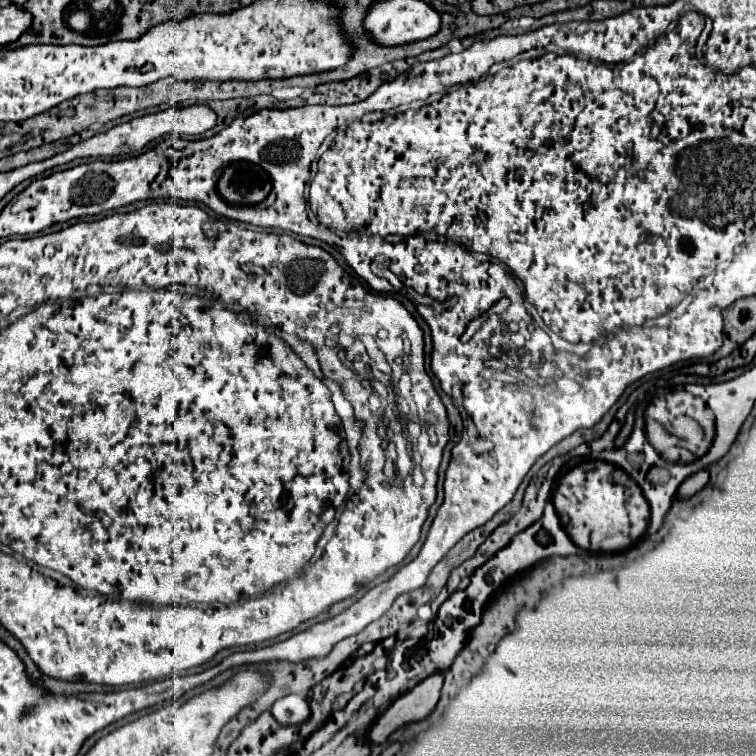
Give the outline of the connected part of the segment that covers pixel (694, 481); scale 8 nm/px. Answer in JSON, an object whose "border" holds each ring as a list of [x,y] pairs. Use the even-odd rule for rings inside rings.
{"border":[[[707,470],[695,472],[695,474],[689,476],[689,478],[681,484],[681,488],[677,490],[677,492],[681,492],[679,498],[689,498],[689,496],[693,496],[695,492],[699,492],[699,490],[707,484],[707,480],[709,480],[709,472],[707,472]]]}

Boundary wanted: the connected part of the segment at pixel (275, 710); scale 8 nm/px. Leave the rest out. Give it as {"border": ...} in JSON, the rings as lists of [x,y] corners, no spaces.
{"border":[[[291,694],[291,696],[277,700],[271,708],[271,714],[281,726],[299,726],[309,720],[311,708],[305,696]]]}

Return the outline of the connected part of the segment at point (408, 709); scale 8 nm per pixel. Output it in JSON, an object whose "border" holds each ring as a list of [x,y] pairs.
{"border":[[[443,672],[429,676],[425,682],[417,684],[417,688],[413,688],[405,696],[397,698],[387,708],[387,712],[383,712],[383,716],[379,720],[375,720],[375,724],[369,732],[369,742],[381,744],[401,726],[425,720],[439,702],[441,684],[443,684]]]}

